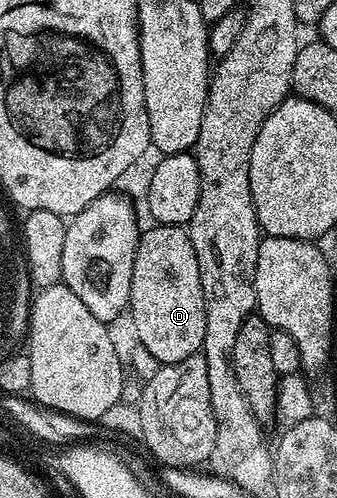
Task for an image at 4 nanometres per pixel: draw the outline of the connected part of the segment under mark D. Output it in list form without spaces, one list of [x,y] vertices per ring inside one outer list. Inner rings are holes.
[[[154,223],[152,227],[146,232],[144,229],[137,242],[127,311],[134,315],[141,343],[162,366],[183,362],[201,352],[205,340],[205,299],[199,282],[199,258],[195,258],[195,246],[191,246],[188,231],[180,224]]]

